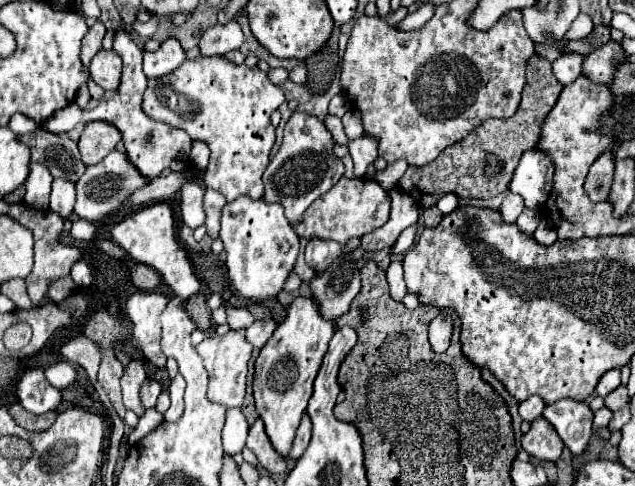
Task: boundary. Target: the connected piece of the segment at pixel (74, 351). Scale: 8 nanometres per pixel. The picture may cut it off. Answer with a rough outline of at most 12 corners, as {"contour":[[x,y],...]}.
{"contour":[[79,334],[61,348],[69,362],[87,370],[91,384],[97,374],[103,350]]}

